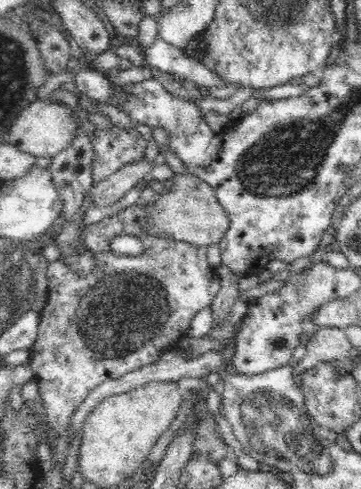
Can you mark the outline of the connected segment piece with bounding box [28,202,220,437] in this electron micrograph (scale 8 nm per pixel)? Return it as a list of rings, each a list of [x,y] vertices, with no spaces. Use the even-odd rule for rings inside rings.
[[[135,202],[111,216],[102,218],[99,222],[86,225],[80,234],[80,238],[86,240],[84,246],[86,249],[92,251],[92,255],[96,257],[97,266],[89,276],[78,277],[70,267],[68,263],[59,262],[58,260],[48,265],[48,284],[49,289],[47,291],[47,299],[45,306],[39,312],[41,321],[39,324],[37,339],[35,343],[29,348],[29,365],[34,373],[34,380],[37,381],[39,388],[39,396],[45,406],[45,414],[47,415],[48,425],[57,433],[57,435],[67,435],[67,428],[70,424],[70,417],[74,412],[74,409],[82,402],[83,398],[88,396],[88,393],[101,382],[104,382],[109,378],[120,378],[127,372],[142,368],[147,364],[152,364],[159,359],[159,356],[163,351],[170,350],[171,347],[177,347],[178,342],[184,336],[187,336],[188,329],[190,328],[193,316],[196,316],[203,308],[211,306],[214,297],[218,290],[220,290],[220,279],[214,269],[210,267],[206,247],[196,246],[181,240],[174,240],[170,237],[156,237],[156,235],[150,235],[144,226],[148,222],[148,213],[143,204]],[[118,235],[134,235],[142,241],[144,245],[144,252],[140,256],[114,256],[110,250],[110,241],[112,238]]]

